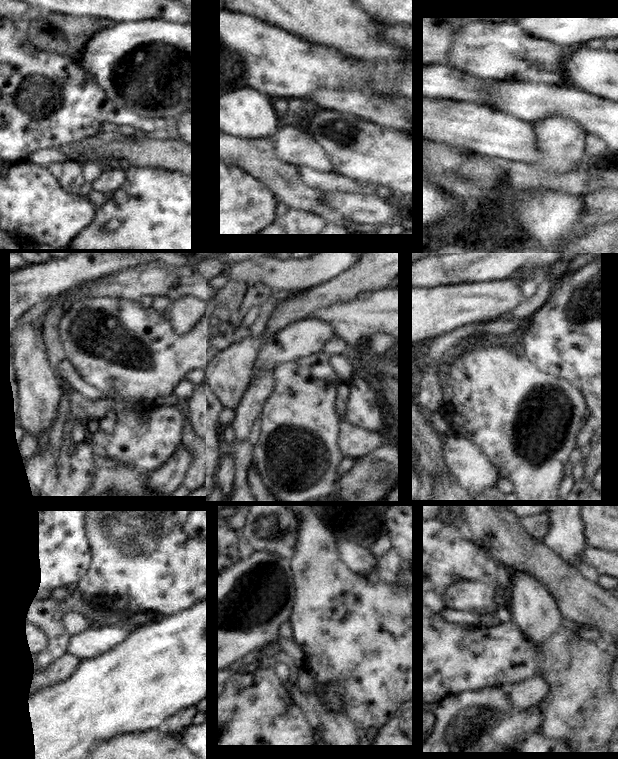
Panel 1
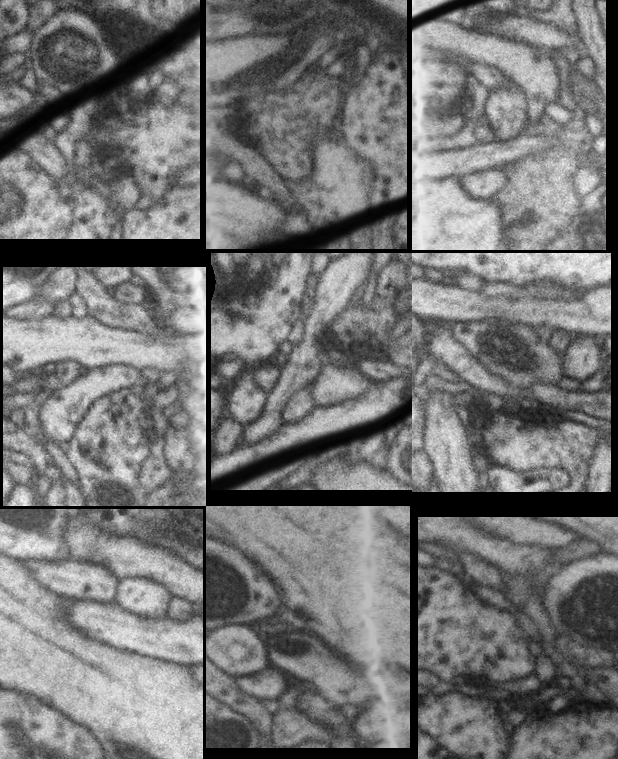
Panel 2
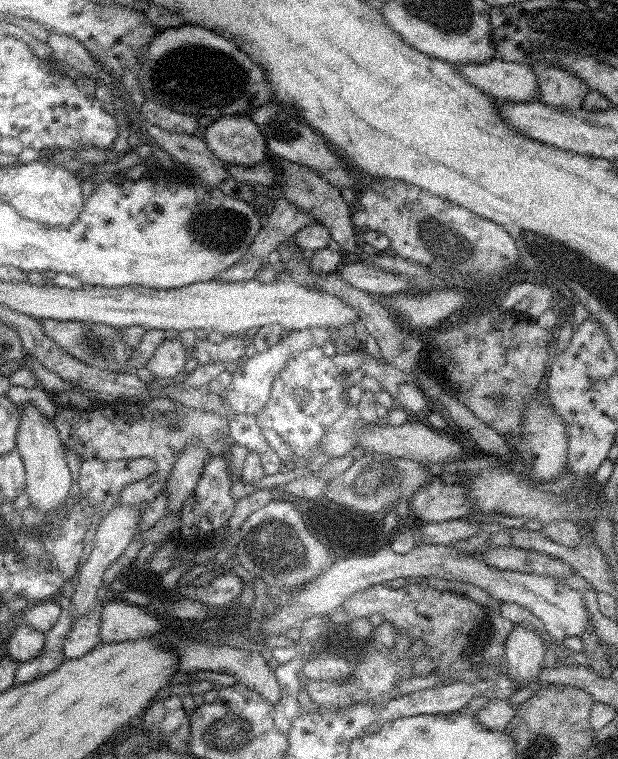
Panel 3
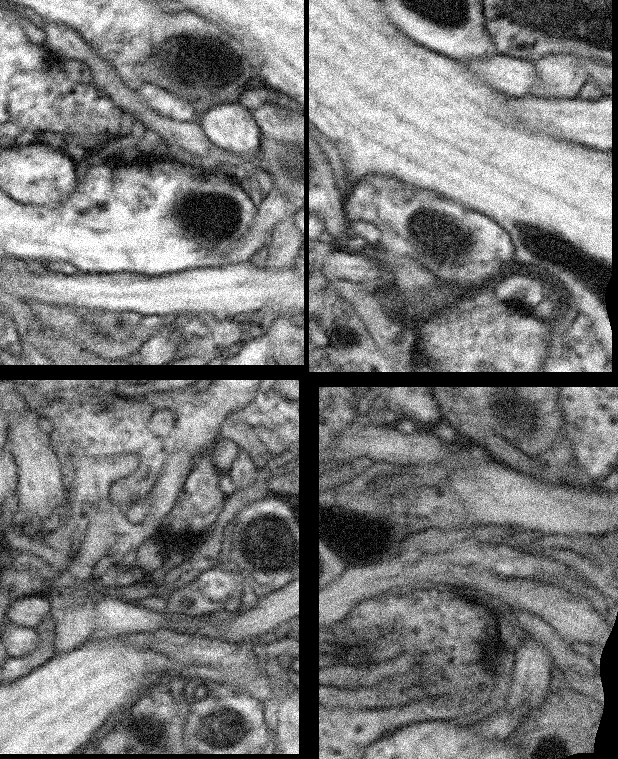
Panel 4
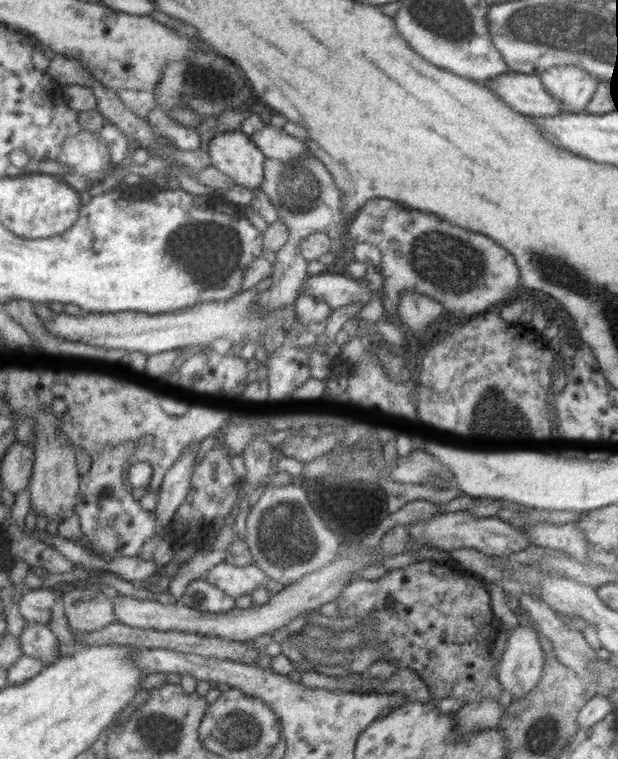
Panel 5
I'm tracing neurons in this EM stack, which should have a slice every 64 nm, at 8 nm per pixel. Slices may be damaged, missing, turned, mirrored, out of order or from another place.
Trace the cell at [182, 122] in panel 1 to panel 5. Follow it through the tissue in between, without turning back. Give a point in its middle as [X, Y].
[232, 153]

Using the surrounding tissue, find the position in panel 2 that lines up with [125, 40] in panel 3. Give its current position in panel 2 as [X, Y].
[546, 571]

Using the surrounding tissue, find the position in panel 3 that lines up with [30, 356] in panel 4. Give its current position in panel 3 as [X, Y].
[36, 371]

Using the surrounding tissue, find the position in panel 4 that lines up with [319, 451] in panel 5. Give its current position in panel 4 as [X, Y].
[325, 484]

